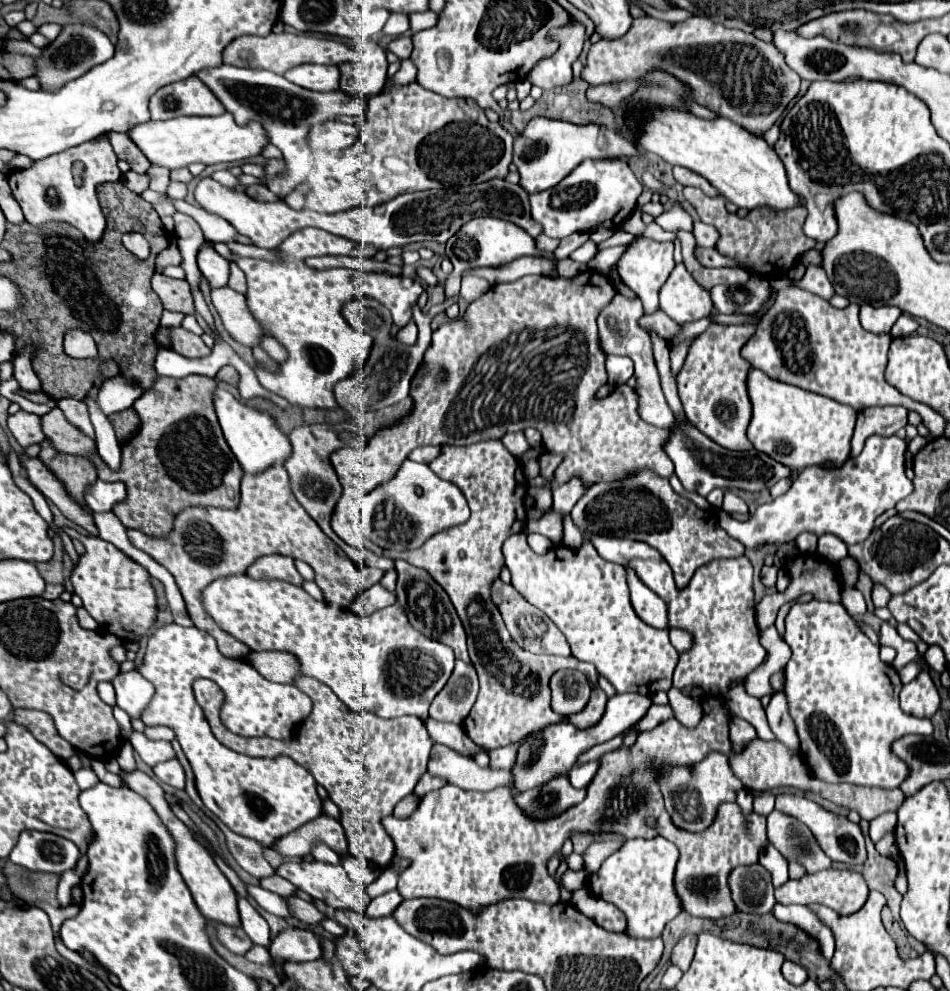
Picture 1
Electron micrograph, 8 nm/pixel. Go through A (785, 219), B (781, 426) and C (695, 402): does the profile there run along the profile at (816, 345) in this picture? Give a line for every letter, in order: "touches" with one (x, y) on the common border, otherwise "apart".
A: touches (778, 275)
B: touches (804, 389)
C: touches (745, 344)

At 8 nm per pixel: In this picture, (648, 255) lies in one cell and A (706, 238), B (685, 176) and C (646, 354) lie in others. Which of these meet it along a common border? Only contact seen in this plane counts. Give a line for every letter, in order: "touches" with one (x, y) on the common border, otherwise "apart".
A: apart
B: apart
C: touches (642, 304)

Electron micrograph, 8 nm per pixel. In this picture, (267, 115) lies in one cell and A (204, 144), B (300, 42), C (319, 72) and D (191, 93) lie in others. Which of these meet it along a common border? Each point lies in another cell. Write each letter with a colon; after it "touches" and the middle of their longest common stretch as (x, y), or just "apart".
A: touches (249, 121)
B: touches (253, 68)
C: touches (307, 88)
D: touches (212, 92)

